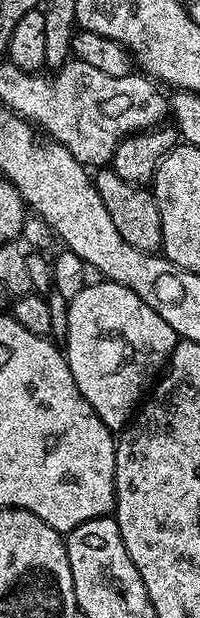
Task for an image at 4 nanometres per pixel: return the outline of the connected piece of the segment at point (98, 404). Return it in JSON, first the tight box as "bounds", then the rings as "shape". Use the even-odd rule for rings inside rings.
{"bounds":[63,282,179,433],"shape":[[[90,282],[83,293],[68,300],[68,304],[69,328],[63,340],[63,354],[69,362],[71,377],[75,377],[91,409],[99,413],[103,425],[107,425],[114,433],[120,432],[132,420],[142,402],[141,387],[148,388],[158,378],[159,372],[166,366],[169,356],[177,346],[179,337],[173,332],[171,325],[167,325],[167,321],[163,321],[163,317],[159,317],[159,313],[155,313],[151,305],[147,305],[147,301],[118,283]]]}

